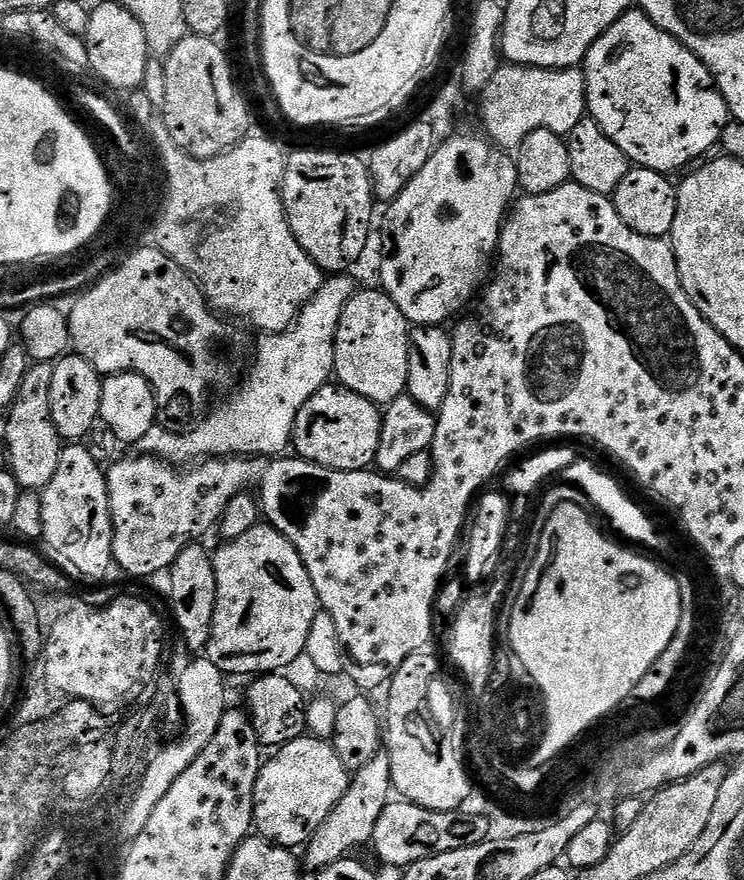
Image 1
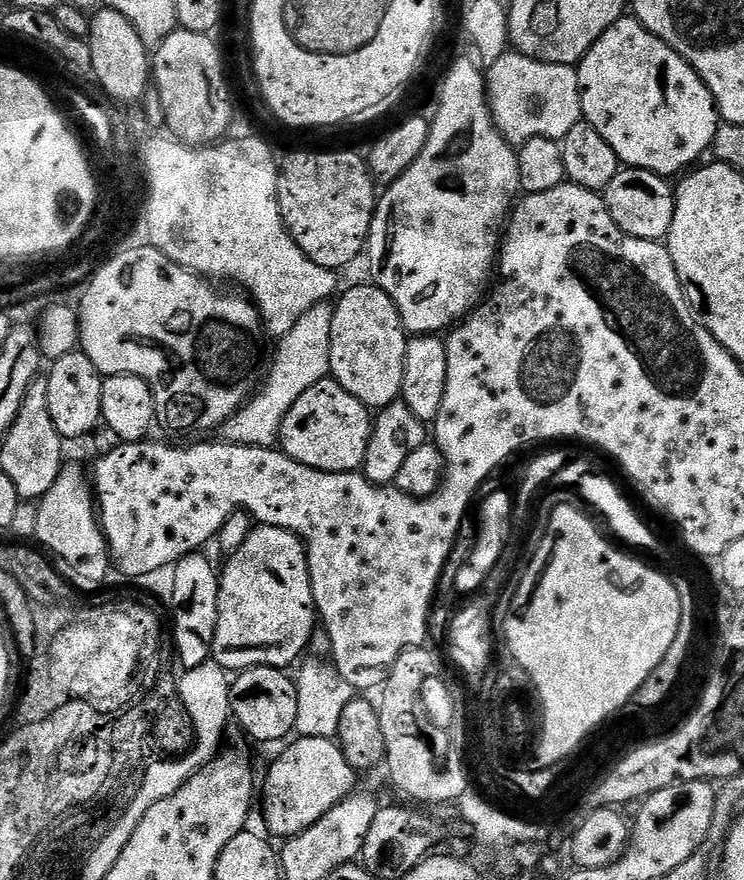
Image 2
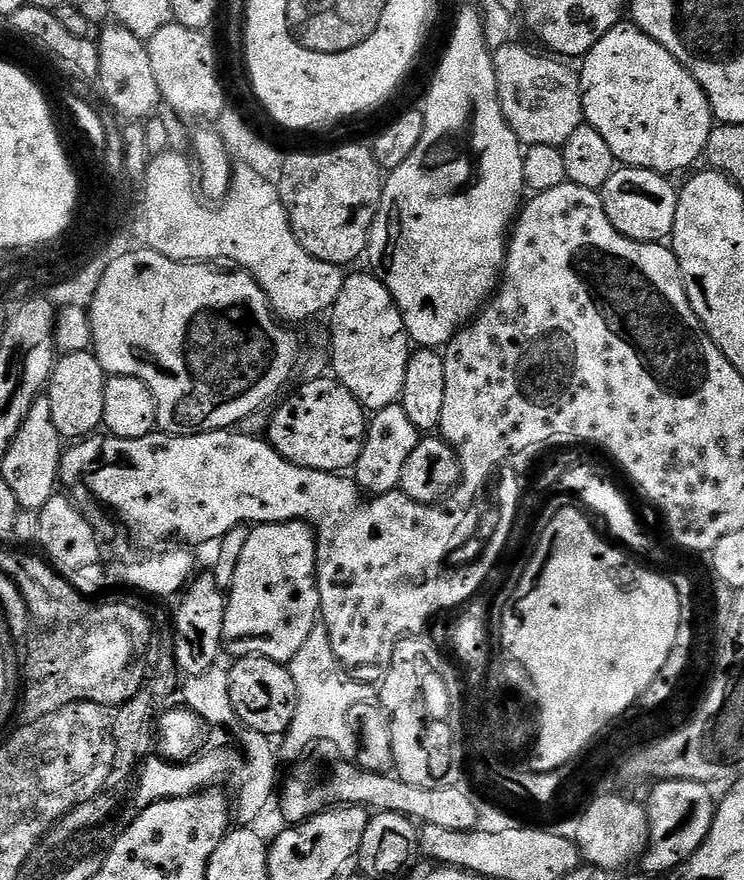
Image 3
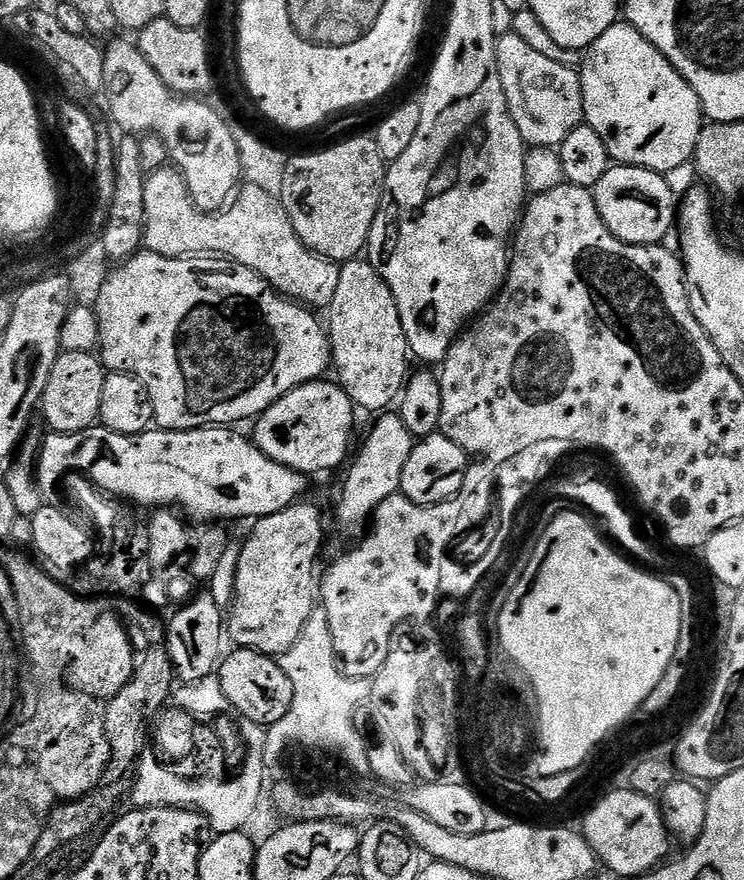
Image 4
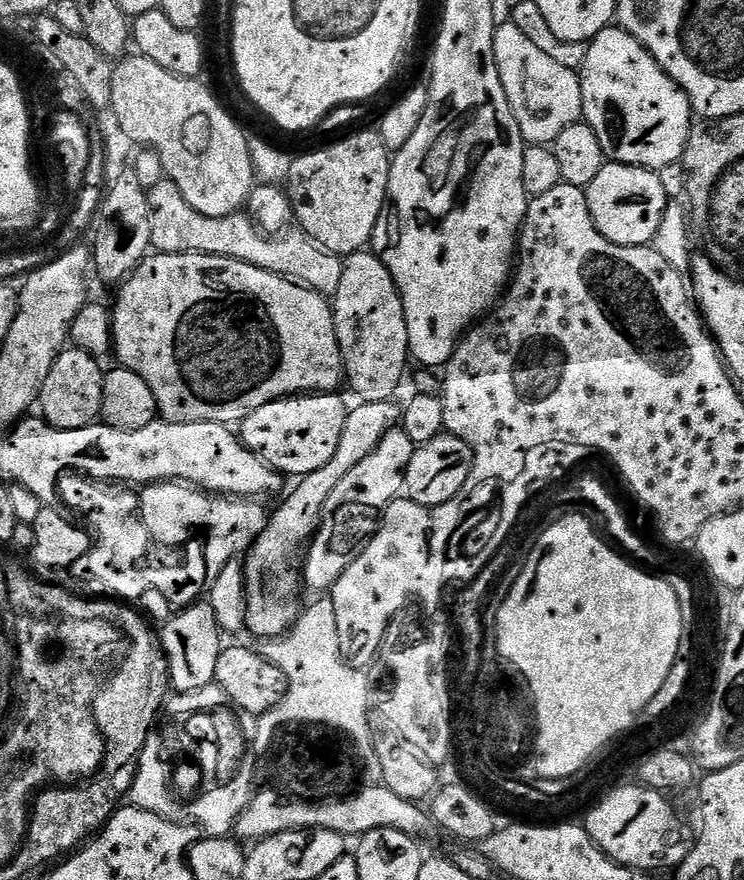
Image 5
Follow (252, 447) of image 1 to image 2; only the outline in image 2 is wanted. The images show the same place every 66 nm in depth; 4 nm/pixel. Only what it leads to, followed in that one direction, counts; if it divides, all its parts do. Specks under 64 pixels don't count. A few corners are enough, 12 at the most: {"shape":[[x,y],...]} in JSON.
{"shape":[[333,305],[306,310],[258,391],[222,426],[272,448],[294,402],[331,373]]}

